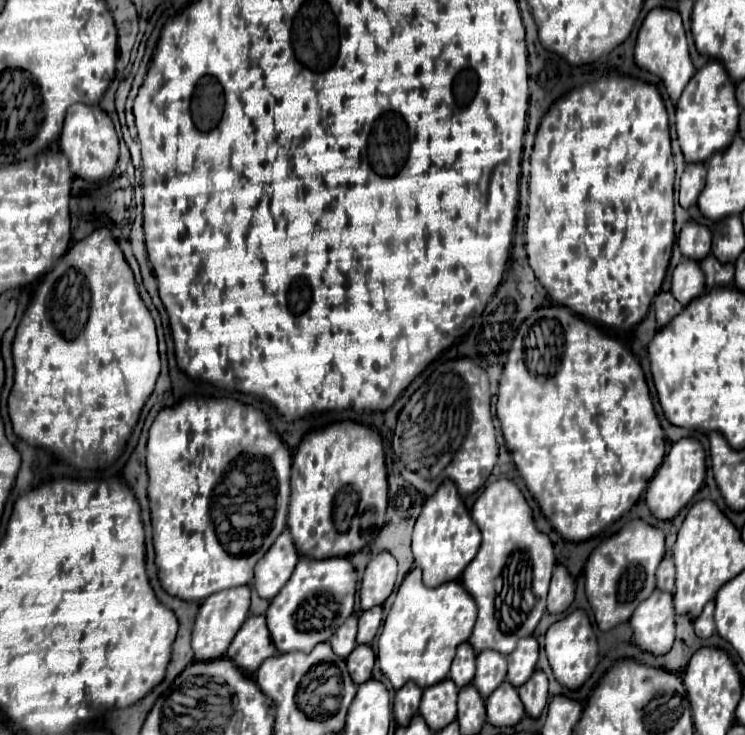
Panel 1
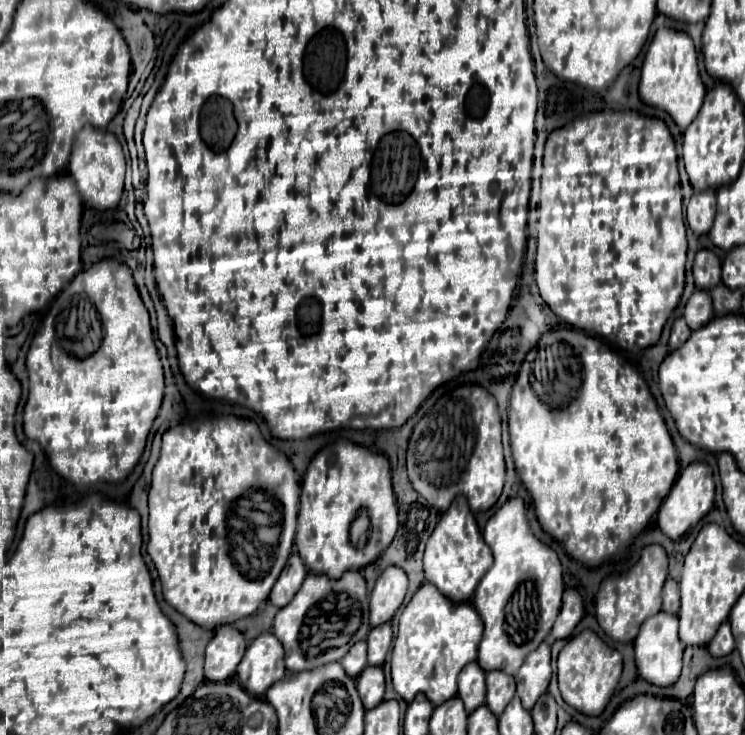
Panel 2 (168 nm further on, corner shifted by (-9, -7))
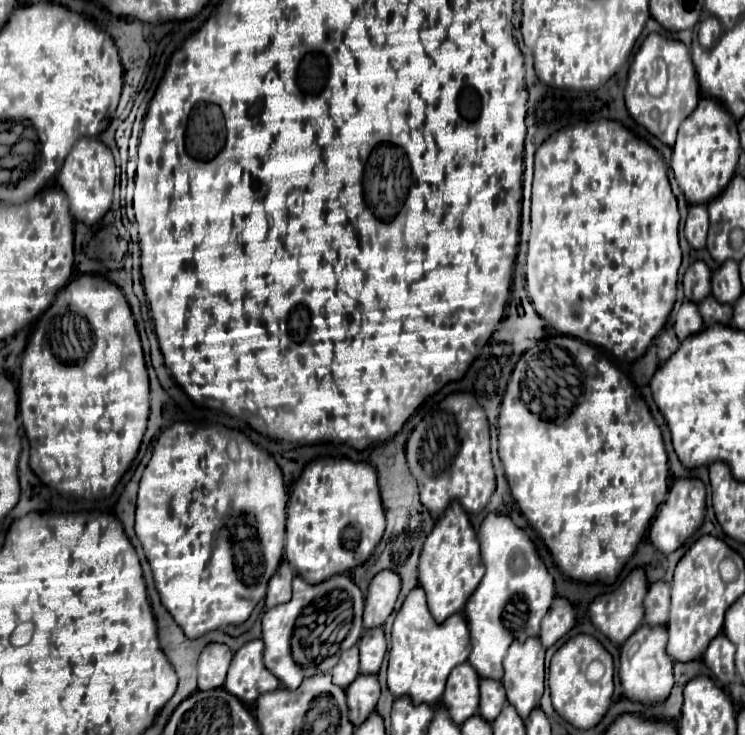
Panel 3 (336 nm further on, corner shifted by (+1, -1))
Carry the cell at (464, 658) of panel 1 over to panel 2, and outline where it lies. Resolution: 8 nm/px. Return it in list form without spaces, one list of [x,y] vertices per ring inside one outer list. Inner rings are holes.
[[[470,662],[458,674],[458,698],[462,698],[466,712],[474,712],[486,700],[486,674],[478,662]]]

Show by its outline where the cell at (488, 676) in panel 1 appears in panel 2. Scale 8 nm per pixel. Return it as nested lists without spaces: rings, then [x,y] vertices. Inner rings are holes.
[[[492,670],[486,674],[486,706],[494,716],[502,714],[508,702],[514,698],[516,682],[502,670]]]

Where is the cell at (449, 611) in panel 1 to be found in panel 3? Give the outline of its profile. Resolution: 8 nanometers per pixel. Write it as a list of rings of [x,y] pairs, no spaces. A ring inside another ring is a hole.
[[[416,586],[406,596],[402,608],[396,614],[392,626],[392,644],[390,644],[390,660],[388,660],[388,688],[398,698],[408,694],[414,704],[428,704],[436,706],[442,700],[444,684],[448,672],[456,666],[466,662],[470,654],[470,632],[468,622],[462,614],[452,614],[442,624],[438,624],[428,606],[426,606],[426,592],[422,586]]]

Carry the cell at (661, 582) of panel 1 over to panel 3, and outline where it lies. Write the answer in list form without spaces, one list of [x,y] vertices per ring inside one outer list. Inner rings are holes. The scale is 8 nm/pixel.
[[[654,582],[648,588],[648,596],[644,600],[646,616],[644,622],[650,626],[666,624],[668,610],[670,610],[670,584],[668,582]]]

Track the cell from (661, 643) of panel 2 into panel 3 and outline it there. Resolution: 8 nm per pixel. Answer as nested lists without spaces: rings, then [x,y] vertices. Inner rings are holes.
[[[642,624],[622,644],[622,648],[620,648],[620,682],[622,682],[624,694],[630,700],[662,702],[662,700],[668,698],[668,694],[674,686],[674,676],[672,676],[674,660],[666,652],[666,640],[668,640],[666,626]]]

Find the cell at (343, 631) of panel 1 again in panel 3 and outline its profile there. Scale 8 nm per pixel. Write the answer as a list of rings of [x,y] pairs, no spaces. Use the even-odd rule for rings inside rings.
[[[352,646],[340,654],[338,664],[332,668],[332,680],[334,680],[334,684],[348,688],[348,684],[352,684],[352,680],[358,674],[360,674],[360,670],[358,670],[358,646]]]

